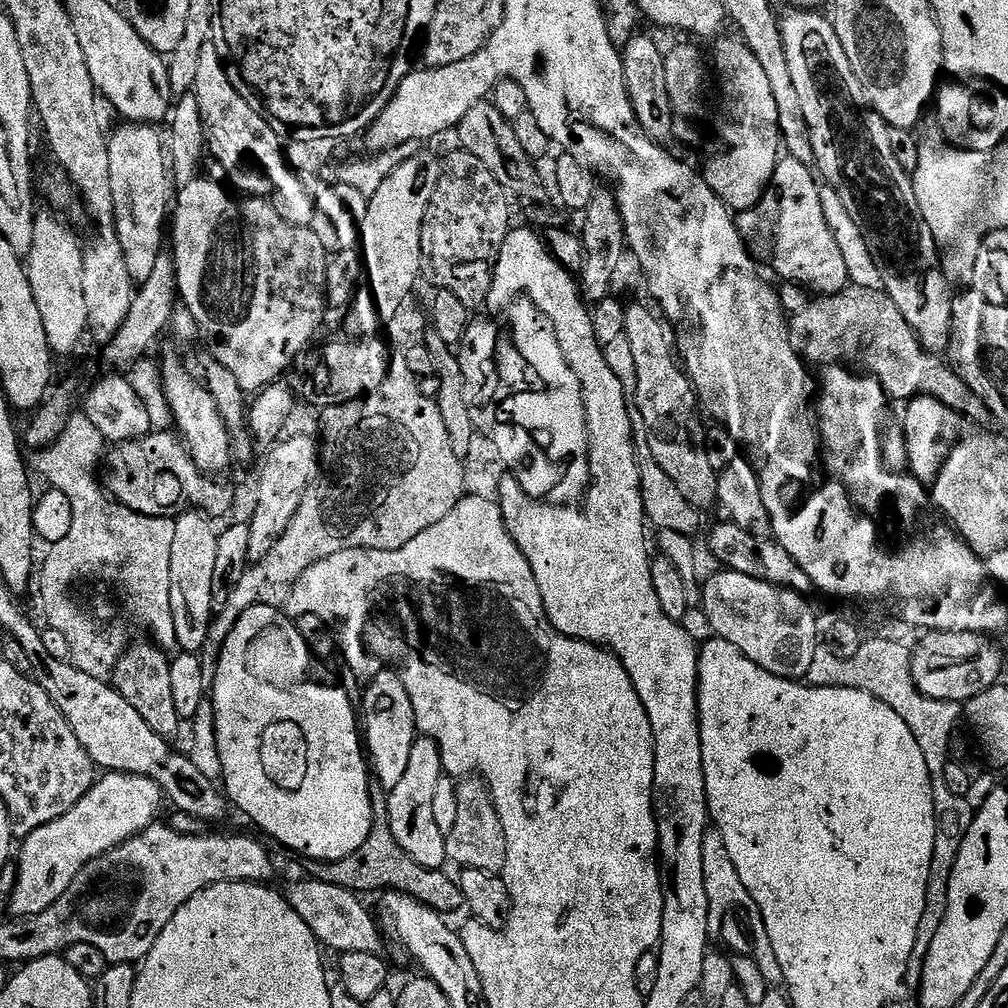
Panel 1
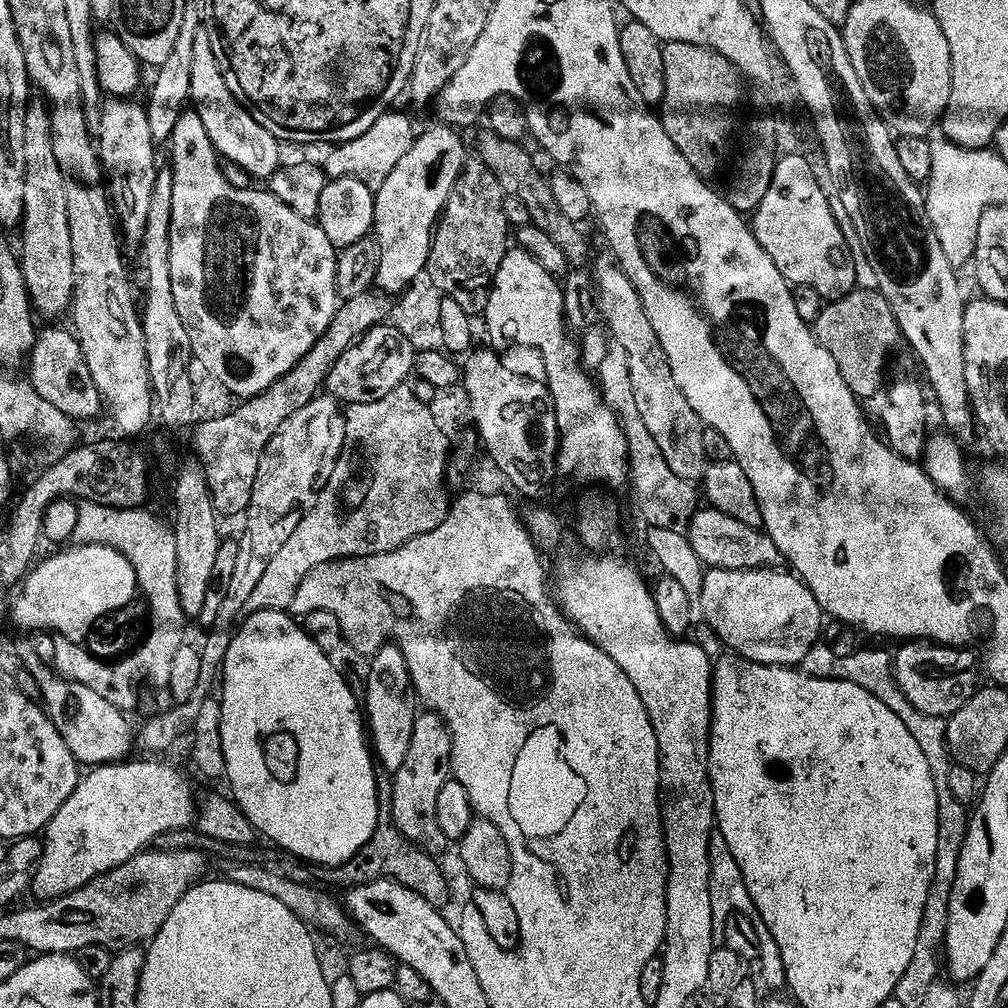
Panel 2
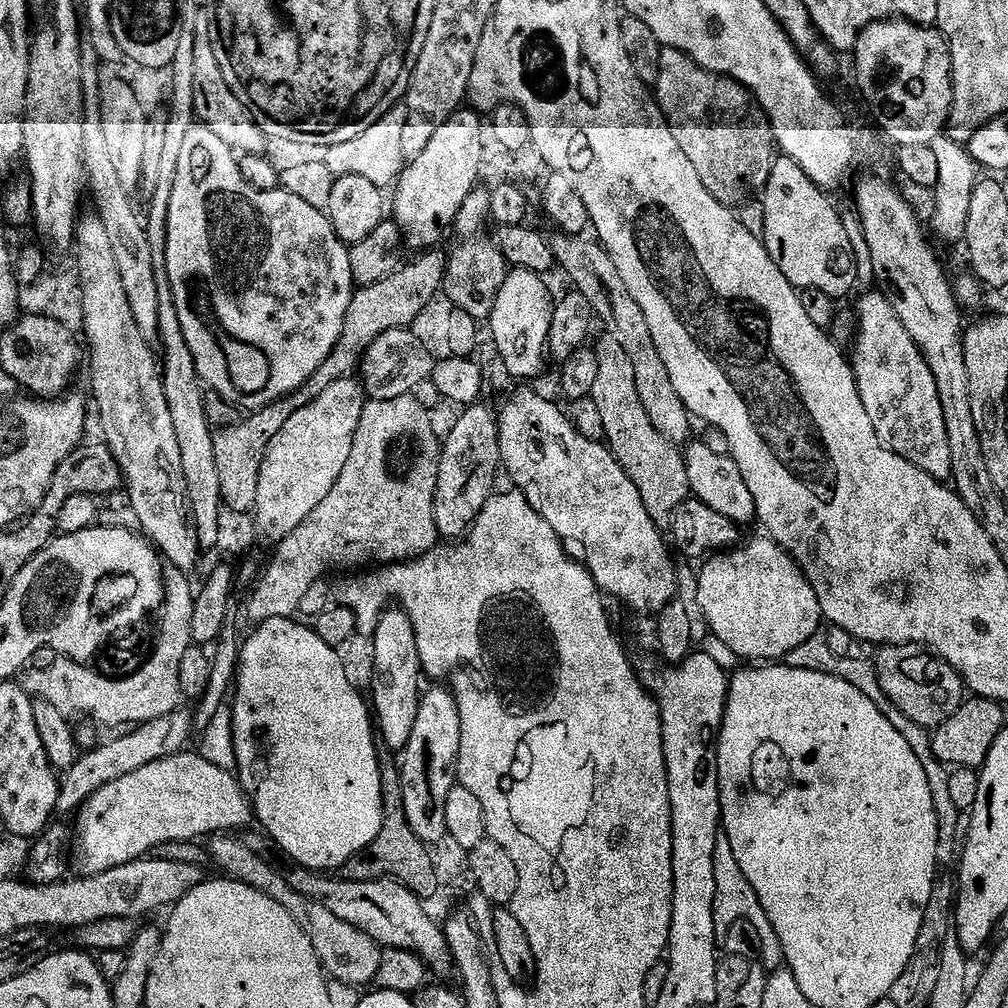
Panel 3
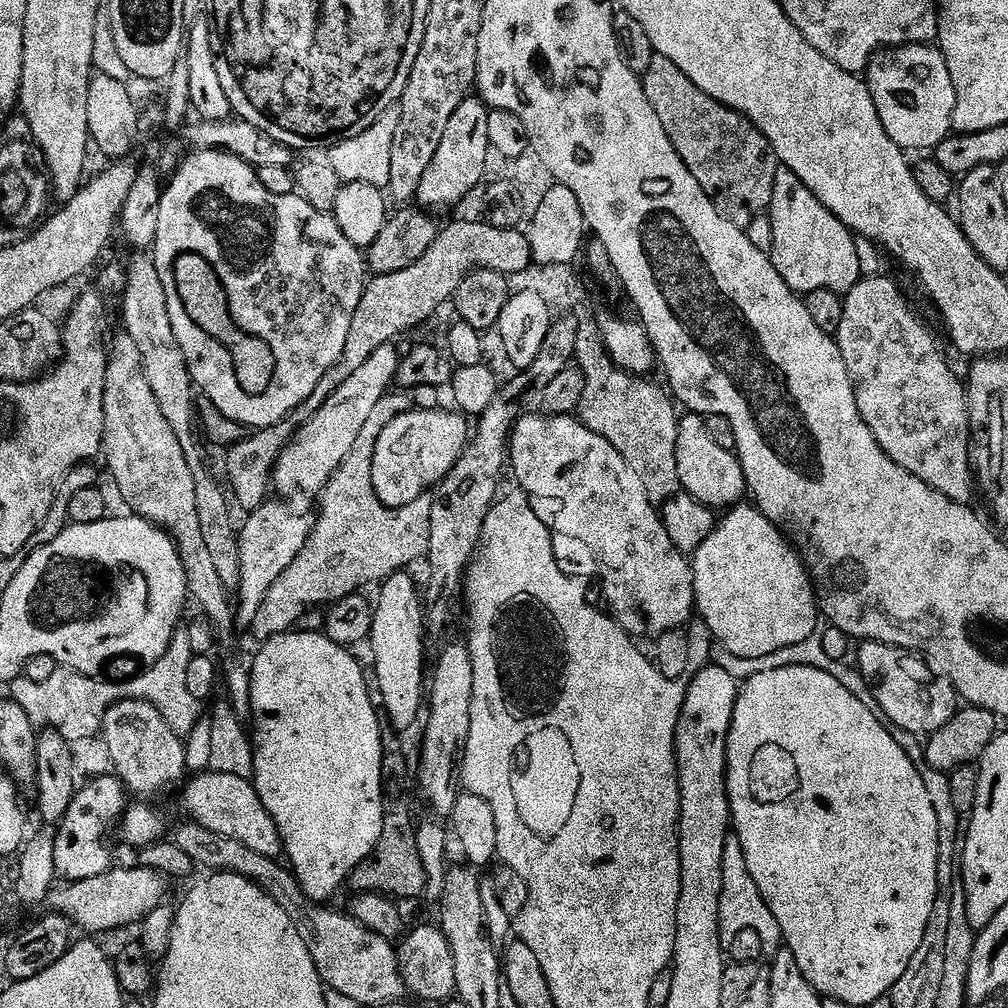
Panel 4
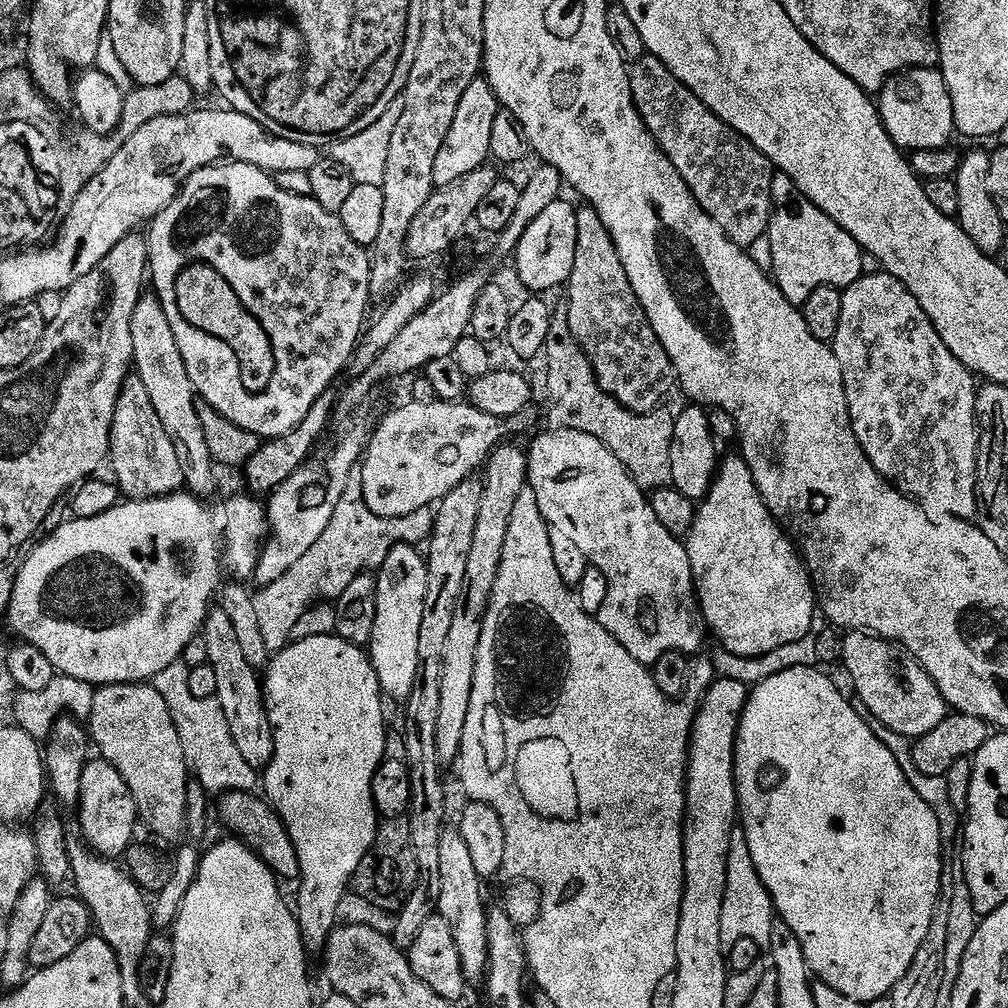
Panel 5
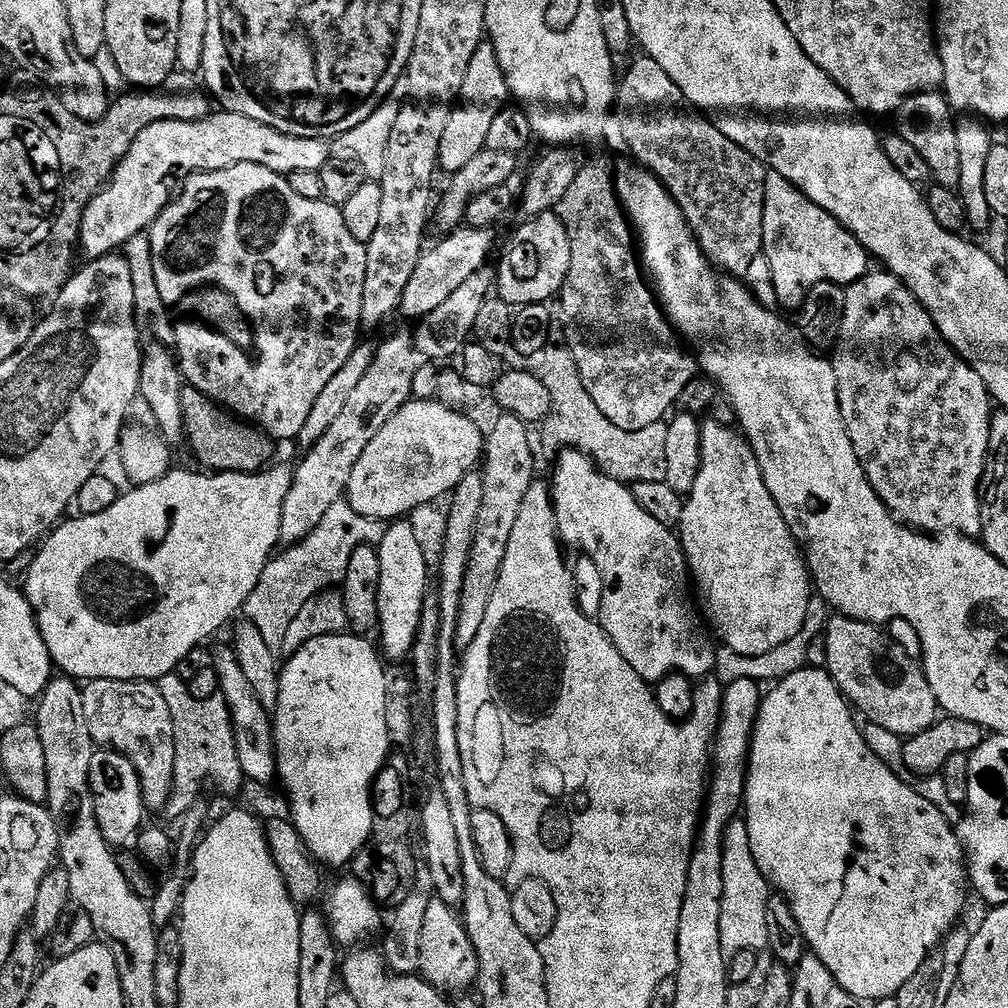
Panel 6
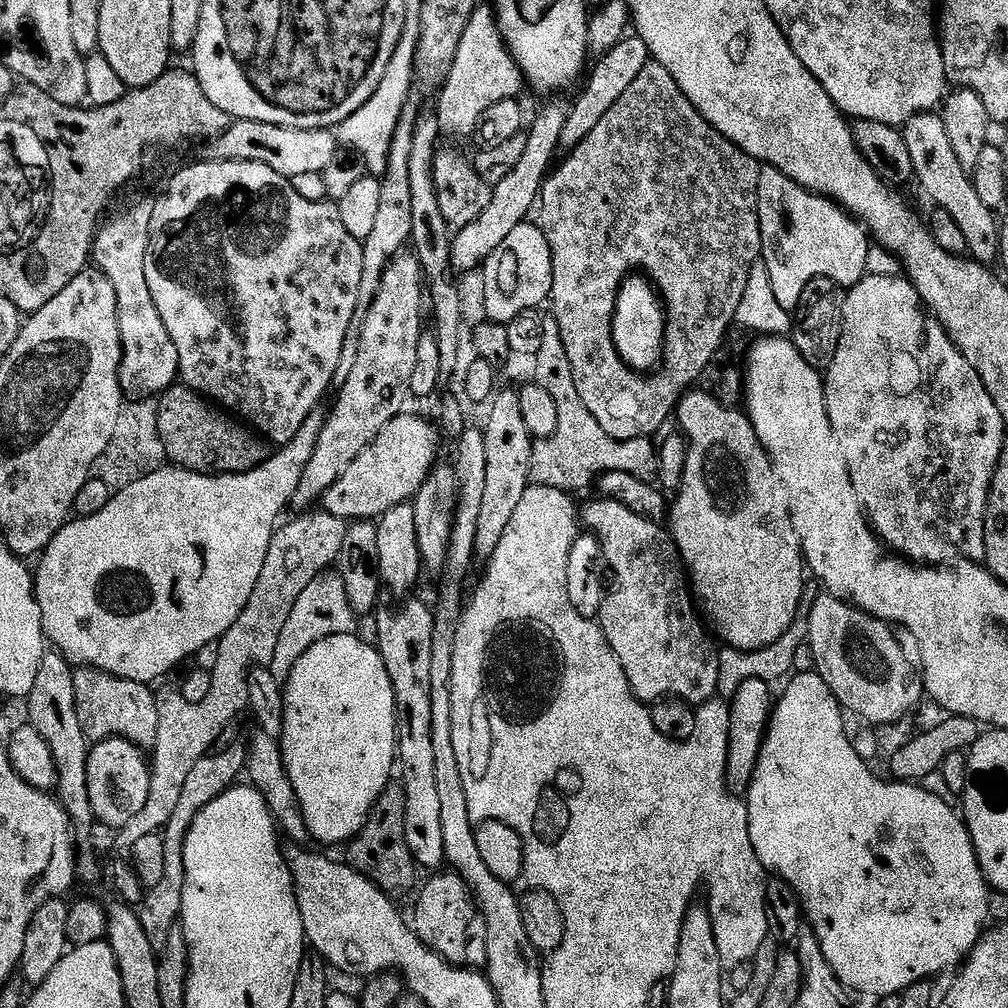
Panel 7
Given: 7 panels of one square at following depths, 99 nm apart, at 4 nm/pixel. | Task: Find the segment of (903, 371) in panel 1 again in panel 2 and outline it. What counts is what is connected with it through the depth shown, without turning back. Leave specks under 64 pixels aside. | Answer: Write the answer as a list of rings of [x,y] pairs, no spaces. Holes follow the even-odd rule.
[[[857,288],[846,298],[831,301],[812,326],[817,342],[826,349],[857,399],[868,399],[883,393],[886,386],[886,366],[890,354],[903,341],[890,304],[878,290]]]

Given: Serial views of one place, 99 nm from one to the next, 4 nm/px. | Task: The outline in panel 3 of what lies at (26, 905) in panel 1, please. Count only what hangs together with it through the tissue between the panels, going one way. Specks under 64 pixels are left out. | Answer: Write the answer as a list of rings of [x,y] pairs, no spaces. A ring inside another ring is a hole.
[[[183,750],[177,753],[176,756],[166,757],[164,760],[151,762],[149,765],[142,766],[138,770],[134,770],[133,773],[126,774],[125,777],[118,778],[117,781],[110,782],[109,785],[102,786],[98,789],[93,796],[89,797],[87,801],[79,808],[76,820],[76,868],[81,877],[97,876],[102,874],[106,870],[114,870],[118,866],[122,866],[129,860],[138,860],[147,857],[151,853],[152,849],[162,846],[164,843],[170,843],[172,841],[199,841],[203,838],[211,838],[217,834],[232,834],[239,830],[244,830],[249,827],[248,823],[253,823],[254,813],[252,811],[252,802],[249,800],[248,795],[244,792],[240,786],[239,779],[231,771],[226,769],[219,769],[218,766],[214,766],[201,756],[190,752],[191,750]]]

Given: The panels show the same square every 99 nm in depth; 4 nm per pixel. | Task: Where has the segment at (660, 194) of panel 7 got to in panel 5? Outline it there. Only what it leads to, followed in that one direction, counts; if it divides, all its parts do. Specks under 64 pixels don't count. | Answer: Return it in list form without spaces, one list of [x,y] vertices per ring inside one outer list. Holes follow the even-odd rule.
[[[645,54],[636,64],[631,65],[628,77],[630,90],[636,103],[642,122],[650,130],[650,134],[658,142],[658,146],[674,162],[678,174],[686,182],[686,186],[694,194],[694,198],[702,206],[704,213],[724,231],[738,247],[747,250],[752,242],[765,236],[768,230],[768,219],[772,213],[772,178],[774,169],[771,162],[751,144],[738,130],[726,126],[718,114],[714,114],[696,97],[689,88],[658,58]],[[587,206],[577,207],[576,217],[578,250],[574,250],[574,270],[566,285],[571,336],[592,363],[603,392],[632,412],[652,412],[665,403],[664,395],[674,388],[672,363],[630,286],[630,278],[626,278],[602,218]]]

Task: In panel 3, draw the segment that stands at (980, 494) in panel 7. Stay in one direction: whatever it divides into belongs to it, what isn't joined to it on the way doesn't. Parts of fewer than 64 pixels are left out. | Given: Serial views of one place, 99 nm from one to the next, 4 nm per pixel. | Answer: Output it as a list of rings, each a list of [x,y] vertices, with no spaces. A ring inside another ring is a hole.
[[[879,290],[868,292],[860,300],[860,305],[855,306],[854,312],[858,317],[858,327],[854,339],[854,349],[856,348],[856,360],[851,361],[852,373],[856,375],[856,385],[858,386],[858,394],[862,398],[862,406],[866,406],[866,414],[870,414],[870,422],[874,422],[874,430],[878,434],[878,438],[892,452],[897,452],[902,458],[906,458],[914,466],[918,466],[926,474],[930,474],[936,480],[941,482],[947,481],[952,474],[952,463],[950,462],[950,441],[946,434],[946,418],[942,418],[942,401],[938,398],[938,386],[934,382],[934,374],[930,374],[930,366],[926,362],[926,358],[918,350],[918,346],[914,342],[914,338],[910,338],[906,326],[902,326],[902,318],[898,318],[898,314],[894,314],[894,306],[890,306],[890,302]]]

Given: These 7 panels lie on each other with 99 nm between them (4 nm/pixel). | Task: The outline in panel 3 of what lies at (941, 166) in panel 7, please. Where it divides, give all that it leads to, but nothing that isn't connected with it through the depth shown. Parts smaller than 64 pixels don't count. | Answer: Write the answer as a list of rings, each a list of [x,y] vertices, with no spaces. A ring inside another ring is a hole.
[[[879,20],[861,32],[856,47],[856,84],[872,107],[872,116],[896,146],[932,144],[947,129],[952,109],[952,59],[948,42],[932,26],[911,24],[908,20]]]

